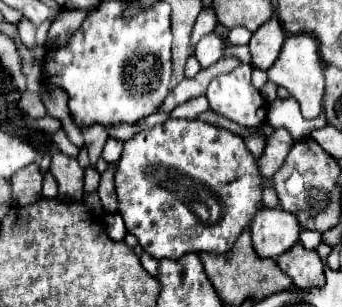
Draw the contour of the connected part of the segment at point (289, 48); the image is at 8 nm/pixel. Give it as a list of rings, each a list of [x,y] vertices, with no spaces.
[[[296,34],[288,36],[284,42],[284,48],[280,52],[280,58],[274,62],[274,66],[268,70],[268,78],[284,86],[292,98],[300,102],[304,118],[316,118],[322,112],[322,98],[324,98],[324,74],[322,74],[322,60],[318,54],[318,44],[308,34]]]

